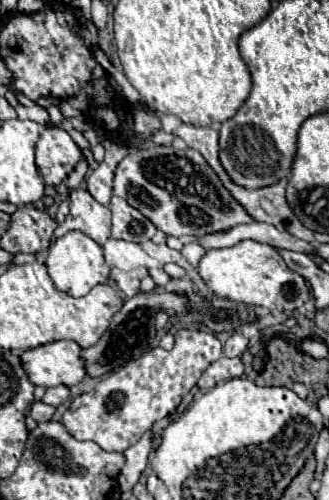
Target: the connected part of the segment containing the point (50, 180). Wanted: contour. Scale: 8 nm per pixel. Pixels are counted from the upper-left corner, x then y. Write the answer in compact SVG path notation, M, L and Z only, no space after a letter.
M46 128L36 144L35 163L45 185L56 186L74 170L82 152L62 128Z

